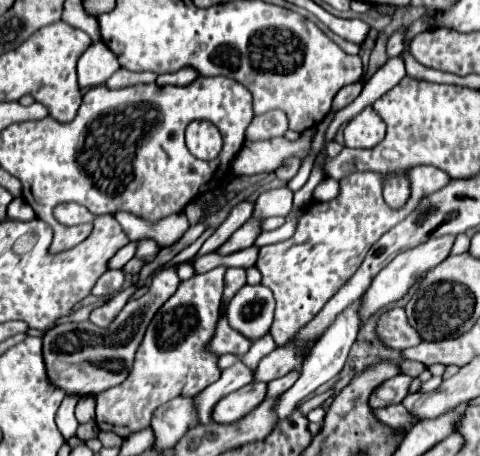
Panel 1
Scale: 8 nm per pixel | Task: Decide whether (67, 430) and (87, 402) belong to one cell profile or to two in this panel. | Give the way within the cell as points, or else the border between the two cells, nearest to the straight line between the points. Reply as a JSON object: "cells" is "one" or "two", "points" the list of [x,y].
{"cells":"two","points":[[79,397],[79,401],[75,407],[75,417],[77,418],[77,421],[79,423]]}

